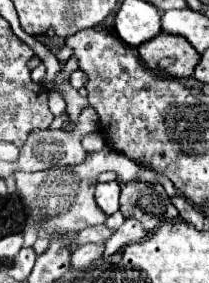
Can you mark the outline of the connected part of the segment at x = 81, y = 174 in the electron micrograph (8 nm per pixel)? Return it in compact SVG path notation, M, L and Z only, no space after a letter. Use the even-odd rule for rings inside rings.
M104 147L102 151L88 153L84 163L72 165L72 167L54 167L38 173L16 173L16 183L18 183L18 193L28 205L28 213L40 223L42 229L50 229L56 233L72 233L72 231L82 231L92 225L102 225L106 223L108 215L96 205L94 201L94 189L96 189L96 179L104 171L116 171L120 181L130 181L130 179L144 179L148 183L162 183L168 197L178 197L176 187L168 177L162 173L152 173L140 169L134 161L126 159L124 155L116 153L110 147Z

